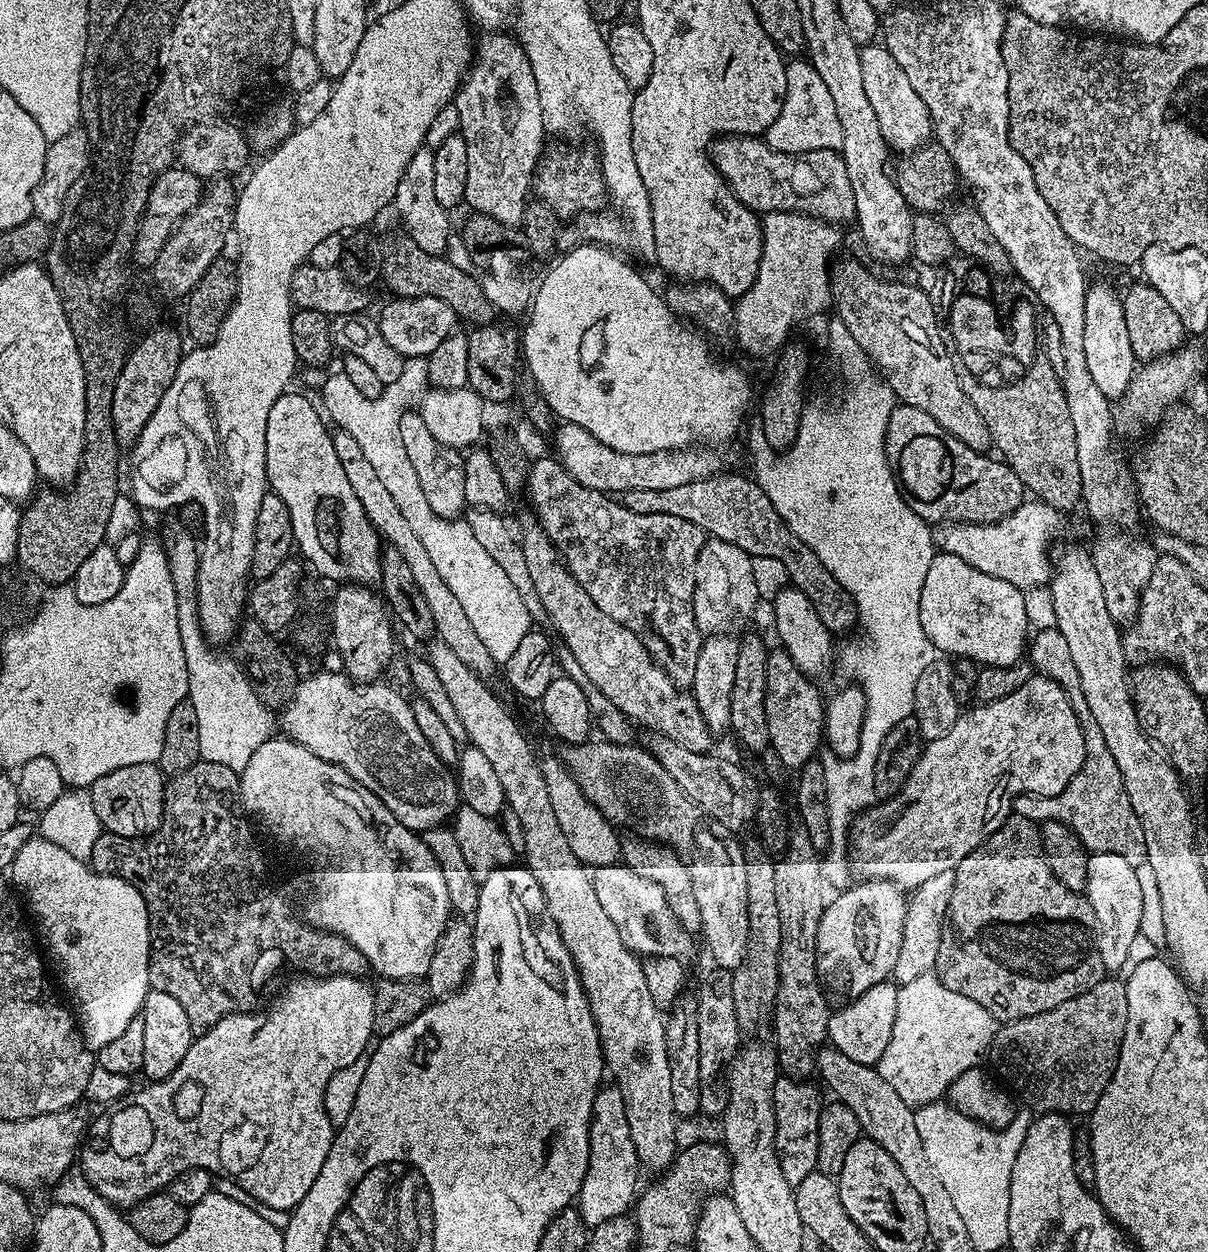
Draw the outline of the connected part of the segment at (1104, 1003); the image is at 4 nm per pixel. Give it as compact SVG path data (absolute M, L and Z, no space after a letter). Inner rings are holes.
M1106 978L1098 982L1094 990L1078 994L1078 998L1070 998L1070 1002L1054 1006L1054 1010L1030 1014L1030 1018L1018 1018L1001 1023L992 1040L990 1057L992 1056L993 1066L1000 1071L999 1079L1008 1080L1007 1087L1017 1097L1020 1095L1033 1108L1033 1113L1090 1114L1098 1098L1102 1098L1102 1090L1106 1090L1118 1066L1122 1034L1126 1034L1126 986L1123 979Z

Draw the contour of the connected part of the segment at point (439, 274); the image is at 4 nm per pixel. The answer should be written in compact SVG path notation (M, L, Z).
M411 238L405 240L392 240L382 248L380 257L380 274L382 284L392 291L393 297L409 296L410 298L442 298L455 310L461 321L469 320L469 325L493 323L494 307L483 293L481 281L472 274L462 269L456 269L454 265L443 256L431 256Z

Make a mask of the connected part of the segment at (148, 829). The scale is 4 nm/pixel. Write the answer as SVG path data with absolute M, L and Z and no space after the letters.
M158 763L122 766L91 781L90 793L94 811L103 831L126 838L150 836L157 832L164 817L165 783L166 776L161 772Z

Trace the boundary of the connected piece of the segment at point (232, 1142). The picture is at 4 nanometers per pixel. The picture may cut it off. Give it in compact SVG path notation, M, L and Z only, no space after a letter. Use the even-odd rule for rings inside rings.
M315 974L297 976L300 977L290 981L281 990L280 996L273 998L272 1005L265 1012L241 1010L229 1016L223 1016L214 1027L201 1031L193 1039L190 1050L186 1050L186 1058L182 1058L178 1070L174 1070L170 1078L148 1082L143 1085L145 1088L138 1090L136 1088L128 1092L123 1099L117 1100L107 1109L109 1112L102 1113L93 1124L91 1121L87 1125L86 1135L78 1149L78 1168L80 1164L81 1170L84 1171L83 1179L92 1184L94 1190L98 1190L102 1198L127 1210L133 1204L163 1193L175 1176L191 1168L204 1168L217 1177L230 1178L238 1182L238 1186L242 1186L242 1190L246 1190L246 1194L250 1194L256 1204L274 1206L274 1210L287 1213L291 1213L292 1209L298 1206L298 1202L302 1202L302 1198L310 1194L310 1186L314 1186L314 1178L318 1178L322 1166L326 1163L326 1154L330 1154L334 1135L334 1126L326 1114L324 1105L326 1086L338 1069L342 1066L350 1066L350 1062L359 1061L369 1051L374 1040L372 1030L374 994L372 993L373 985L367 984L367 979L358 976L318 976Z

